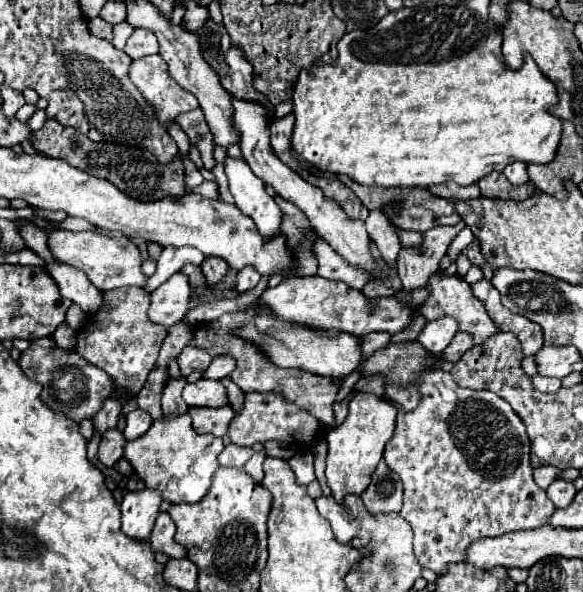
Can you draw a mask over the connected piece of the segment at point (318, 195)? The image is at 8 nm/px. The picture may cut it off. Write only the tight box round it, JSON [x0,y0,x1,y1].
[232,97,382,281]

